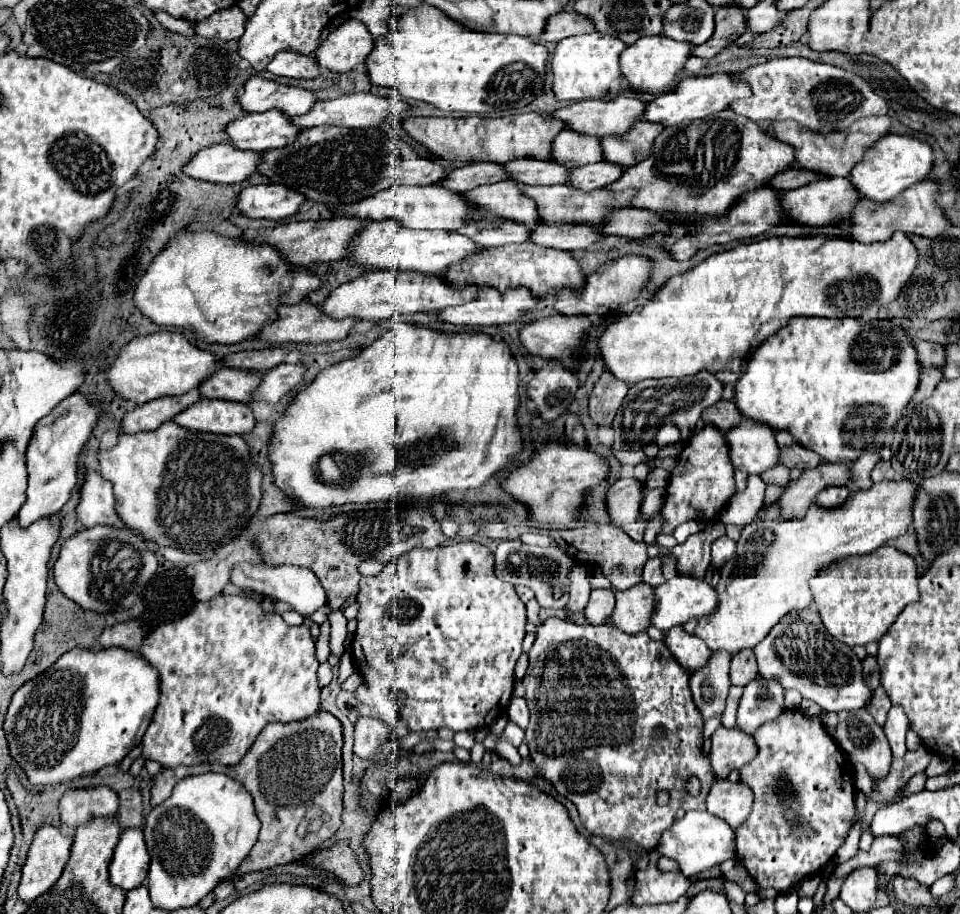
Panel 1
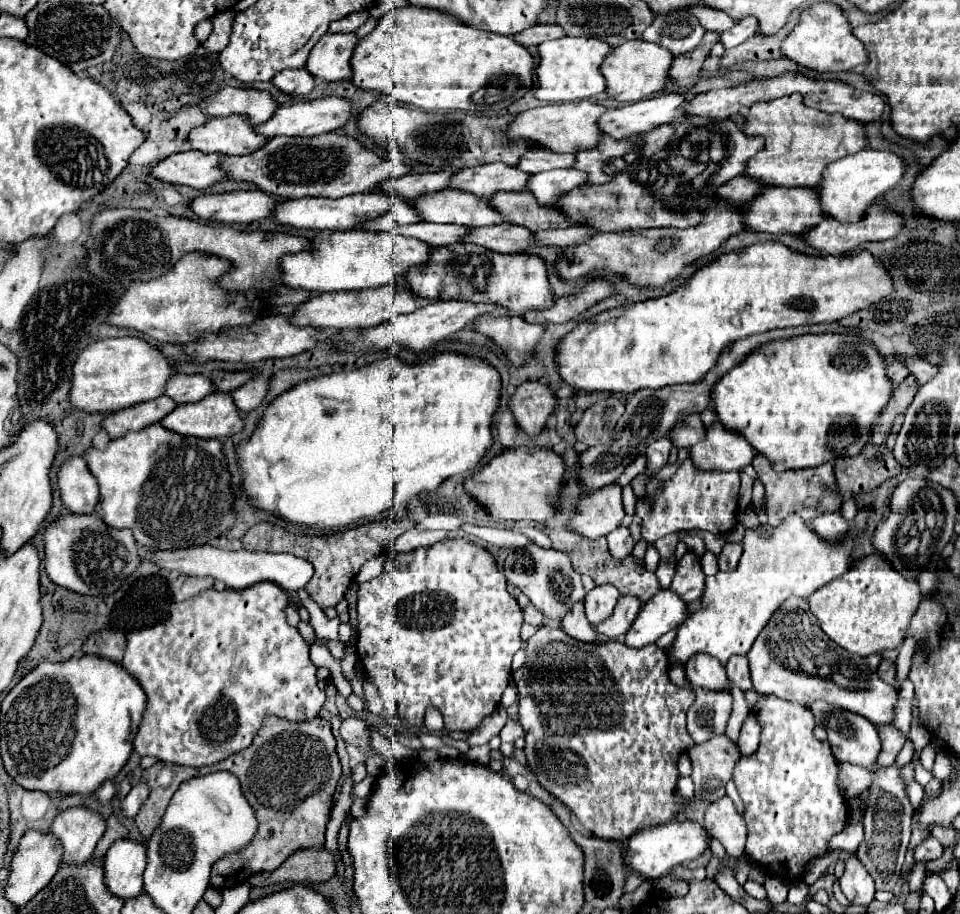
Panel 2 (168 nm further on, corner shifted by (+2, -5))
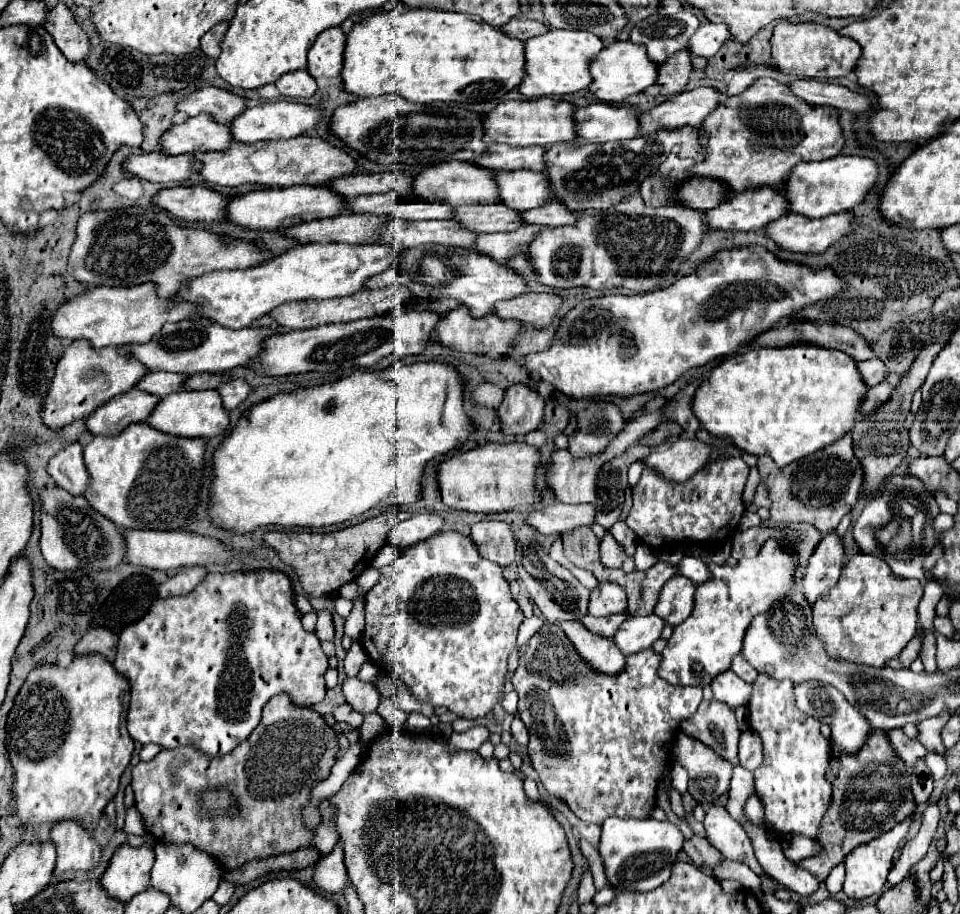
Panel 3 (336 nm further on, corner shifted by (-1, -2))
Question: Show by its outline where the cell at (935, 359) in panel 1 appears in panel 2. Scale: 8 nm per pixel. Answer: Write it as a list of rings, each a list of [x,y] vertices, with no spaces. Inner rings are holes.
[[[897,358],[897,360],[891,360],[891,362],[887,364],[887,376],[889,376],[889,380],[897,386],[905,376],[909,376],[909,372],[907,372],[905,364]]]

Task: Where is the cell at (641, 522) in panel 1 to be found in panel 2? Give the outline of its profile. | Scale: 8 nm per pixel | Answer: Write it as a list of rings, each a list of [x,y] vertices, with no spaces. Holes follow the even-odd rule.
[[[617,528],[617,532],[611,532],[607,536],[607,544],[609,544],[609,552],[615,560],[623,560],[623,556],[629,556],[635,546],[629,528]]]

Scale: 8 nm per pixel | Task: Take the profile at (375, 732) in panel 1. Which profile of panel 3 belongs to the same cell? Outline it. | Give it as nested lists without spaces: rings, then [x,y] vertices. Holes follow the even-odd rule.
[[[348,703],[336,707],[332,715],[334,715],[334,719],[336,719],[338,723],[346,723],[346,725],[352,725],[352,727],[360,727],[362,721],[364,721],[364,715],[358,713],[358,711],[354,711]]]

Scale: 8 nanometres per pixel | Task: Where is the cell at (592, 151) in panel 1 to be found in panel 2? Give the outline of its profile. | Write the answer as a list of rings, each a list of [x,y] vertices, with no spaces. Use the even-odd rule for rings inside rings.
[[[533,148],[533,150],[525,152],[525,156],[521,156],[521,160],[517,162],[517,168],[527,174],[535,174],[541,170],[569,168],[573,164],[573,158],[575,158],[573,154],[557,154],[557,152]]]

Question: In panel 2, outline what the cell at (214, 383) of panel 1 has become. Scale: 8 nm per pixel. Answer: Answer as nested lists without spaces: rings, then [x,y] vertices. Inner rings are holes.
[[[175,374],[171,376],[171,380],[167,380],[167,386],[165,386],[165,394],[173,398],[177,404],[197,402],[211,392],[215,392],[213,382],[201,374],[193,374],[193,376]]]

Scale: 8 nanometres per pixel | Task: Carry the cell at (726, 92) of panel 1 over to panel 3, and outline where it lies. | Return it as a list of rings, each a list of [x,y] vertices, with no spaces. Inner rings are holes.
[[[596,103],[576,111],[576,127],[576,143],[606,143],[634,139],[640,121],[634,107]]]

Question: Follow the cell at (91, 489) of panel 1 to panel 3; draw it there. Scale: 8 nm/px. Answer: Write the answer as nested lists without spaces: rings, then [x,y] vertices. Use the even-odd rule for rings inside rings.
[[[72,443],[56,453],[48,463],[48,473],[58,487],[66,489],[70,495],[84,495],[90,485],[90,475],[82,459],[82,445]]]

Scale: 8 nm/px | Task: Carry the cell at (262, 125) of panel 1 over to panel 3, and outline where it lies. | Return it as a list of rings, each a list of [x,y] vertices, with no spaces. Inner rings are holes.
[[[196,115],[184,123],[174,125],[162,135],[164,153],[196,153],[196,151],[224,151],[232,141],[228,125],[218,123],[210,115]]]

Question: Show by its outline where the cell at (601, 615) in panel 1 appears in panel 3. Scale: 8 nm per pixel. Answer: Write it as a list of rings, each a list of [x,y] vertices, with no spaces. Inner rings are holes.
[[[604,581],[590,593],[588,615],[592,617],[606,617],[626,609],[626,593],[618,583]]]

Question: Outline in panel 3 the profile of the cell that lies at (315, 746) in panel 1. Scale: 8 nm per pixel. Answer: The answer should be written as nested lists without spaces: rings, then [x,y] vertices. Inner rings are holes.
[[[286,693],[272,697],[262,709],[262,721],[252,731],[252,737],[238,745],[232,753],[216,759],[206,759],[196,749],[162,749],[152,761],[138,763],[132,769],[132,789],[136,797],[136,809],[142,815],[146,831],[150,831],[162,843],[192,843],[198,849],[212,855],[218,865],[226,871],[238,869],[248,861],[266,859],[272,855],[288,853],[300,847],[312,845],[314,829],[304,825],[304,809],[310,799],[310,791],[330,775],[338,759],[338,737],[332,727],[324,721],[320,713],[314,709],[298,707],[290,701]],[[202,787],[230,787],[238,805],[240,813],[236,817],[218,815],[206,819],[204,813],[196,807],[196,795]]]

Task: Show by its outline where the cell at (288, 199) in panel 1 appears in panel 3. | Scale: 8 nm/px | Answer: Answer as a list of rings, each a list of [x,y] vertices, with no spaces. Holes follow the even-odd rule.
[[[168,187],[156,195],[156,205],[184,221],[220,221],[226,217],[228,195],[208,187]]]

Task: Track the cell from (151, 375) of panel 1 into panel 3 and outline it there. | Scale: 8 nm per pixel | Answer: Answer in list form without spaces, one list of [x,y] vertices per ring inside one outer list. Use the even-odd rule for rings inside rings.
[[[86,339],[74,341],[56,365],[56,377],[52,379],[48,397],[44,401],[44,423],[50,429],[56,429],[76,419],[84,419],[116,395],[134,389],[146,375],[148,369],[144,369],[140,361],[126,353],[126,347],[94,349]]]

